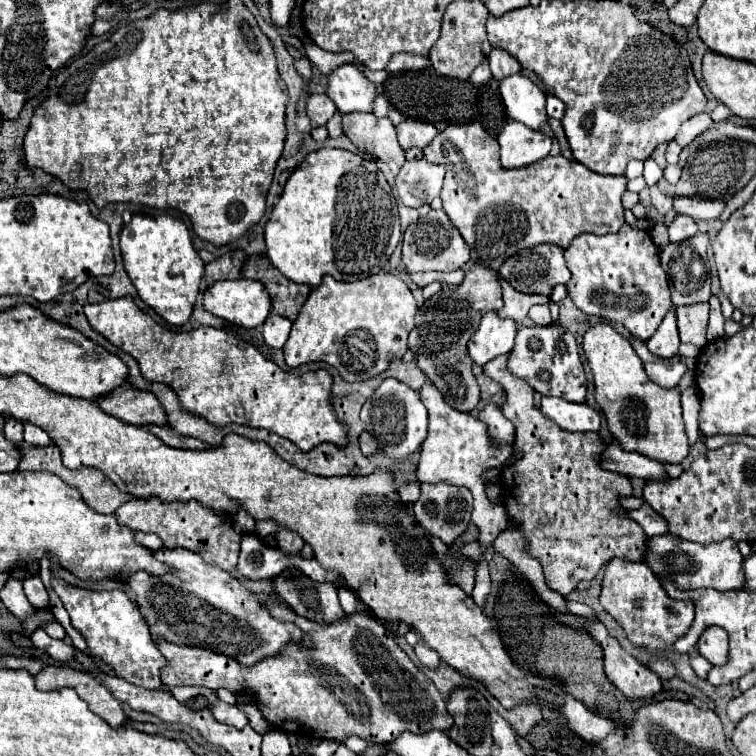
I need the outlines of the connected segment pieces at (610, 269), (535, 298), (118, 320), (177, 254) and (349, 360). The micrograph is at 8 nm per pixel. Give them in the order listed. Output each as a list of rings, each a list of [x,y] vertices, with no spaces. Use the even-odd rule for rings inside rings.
[[[623,225],[615,235],[581,233],[565,251],[571,279],[565,285],[571,301],[587,315],[615,321],[641,341],[655,333],[657,313],[671,309],[671,293],[667,275],[659,263],[659,249],[651,241],[649,231]]]
[[[501,279],[501,285],[503,285],[503,301],[505,301],[505,305],[503,305],[503,309],[497,311],[499,317],[509,317],[509,319],[515,319],[515,321],[523,321],[533,305],[549,303],[549,297],[545,297],[545,295],[519,293],[505,279]]]
[[[129,295],[85,305],[85,315],[99,335],[139,363],[143,379],[169,385],[177,393],[183,411],[203,417],[217,427],[239,423],[273,431],[295,443],[303,453],[321,443],[333,443],[341,449],[347,447],[349,427],[335,415],[331,405],[333,381],[325,369],[305,375],[285,373],[251,343],[215,327],[175,333],[157,325]]]
[[[133,215],[131,223],[121,231],[121,255],[143,303],[171,325],[187,323],[203,277],[203,261],[193,249],[187,225],[171,215]]]
[[[379,271],[355,283],[341,283],[323,277],[323,283],[311,289],[291,335],[283,347],[285,363],[301,367],[323,361],[333,365],[345,381],[365,381],[389,367],[389,357],[403,357],[407,335],[415,325],[417,301],[403,279]]]

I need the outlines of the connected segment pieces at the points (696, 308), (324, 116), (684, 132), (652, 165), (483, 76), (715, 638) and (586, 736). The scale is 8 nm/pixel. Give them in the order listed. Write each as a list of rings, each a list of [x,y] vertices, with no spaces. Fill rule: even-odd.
[[[707,303],[677,307],[677,327],[679,327],[681,343],[693,343],[697,347],[705,347],[707,319],[709,319]]]
[[[309,95],[305,113],[311,119],[311,127],[319,127],[325,125],[337,113],[337,107],[327,95]]]
[[[699,113],[699,115],[691,117],[689,121],[685,121],[685,123],[681,125],[681,129],[679,129],[675,141],[685,147],[685,145],[689,145],[703,129],[707,129],[711,123],[713,123],[713,121],[711,121],[711,117],[709,117],[707,113]]]
[[[647,159],[647,161],[645,161],[645,171],[643,171],[645,183],[651,187],[651,185],[655,185],[661,177],[663,177],[663,169],[661,169],[653,159]]]
[[[485,59],[483,63],[479,63],[479,65],[475,67],[475,71],[473,71],[473,75],[471,75],[471,81],[477,83],[477,85],[483,85],[483,83],[487,83],[489,79],[491,79],[491,69],[489,69],[489,61]]]
[[[709,627],[697,647],[711,665],[725,665],[729,659],[729,635],[719,627]]]
[[[571,695],[565,697],[561,715],[567,719],[569,729],[575,731],[583,741],[601,741],[611,729],[615,729],[611,721],[591,717],[589,709],[581,701],[575,701]]]

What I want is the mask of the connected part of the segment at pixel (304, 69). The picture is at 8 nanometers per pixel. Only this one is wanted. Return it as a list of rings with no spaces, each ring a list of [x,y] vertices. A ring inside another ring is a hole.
[[[297,59],[295,61],[295,69],[297,69],[297,73],[301,73],[301,77],[303,77],[303,81],[309,85],[311,83],[311,63],[309,63],[309,59]]]

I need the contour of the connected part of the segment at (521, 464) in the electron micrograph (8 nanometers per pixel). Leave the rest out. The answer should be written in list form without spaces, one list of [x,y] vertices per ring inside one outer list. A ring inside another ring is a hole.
[[[499,355],[485,365],[485,375],[501,383],[507,391],[503,415],[511,419],[517,429],[515,449],[523,451],[523,457],[515,465],[501,471],[501,485],[507,485],[507,499],[503,503],[507,507],[511,523],[525,533],[531,555],[541,561],[549,587],[565,597],[577,587],[579,581],[591,581],[597,571],[615,557],[627,561],[643,561],[643,549],[647,549],[647,535],[633,519],[627,519],[627,511],[619,507],[619,497],[631,495],[629,477],[603,471],[599,467],[599,457],[605,447],[603,439],[593,432],[563,431],[559,429],[559,425],[555,425],[555,421],[543,417],[543,413],[533,405],[531,385],[509,373],[507,357],[509,355]]]

